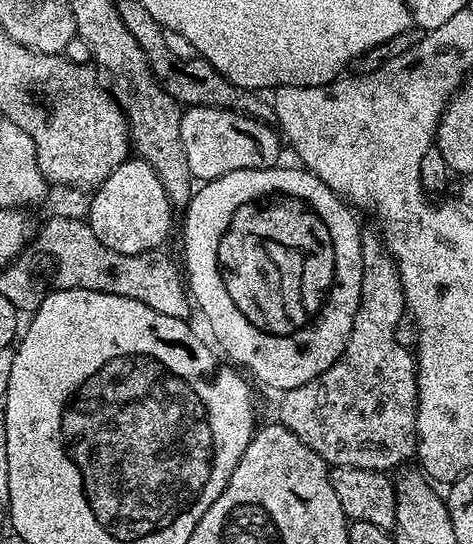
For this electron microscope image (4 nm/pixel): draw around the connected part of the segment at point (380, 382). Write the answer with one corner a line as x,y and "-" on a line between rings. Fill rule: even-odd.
365,227
360,234
360,249
364,273
360,305
354,314
352,333
344,352
318,378
310,378
302,386
294,386
283,393
280,400
279,423
310,446
324,463
338,468
365,468
387,473
388,468
399,469
408,459
416,456
416,357
413,349
396,337
400,319
405,319
404,293
400,276
392,263
382,237
375,227

